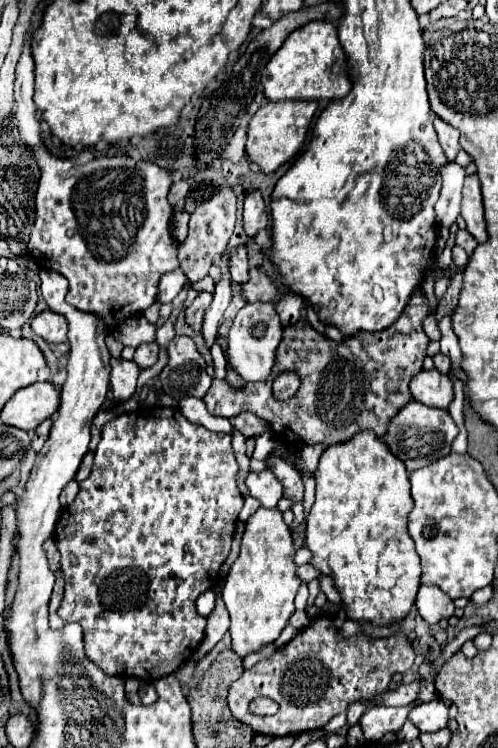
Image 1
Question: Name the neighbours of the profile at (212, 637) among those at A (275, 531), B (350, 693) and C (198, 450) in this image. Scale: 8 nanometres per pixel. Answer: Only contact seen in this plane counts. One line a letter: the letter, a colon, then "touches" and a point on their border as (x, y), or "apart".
A: touches (227, 611)
B: apart
C: touches (202, 639)

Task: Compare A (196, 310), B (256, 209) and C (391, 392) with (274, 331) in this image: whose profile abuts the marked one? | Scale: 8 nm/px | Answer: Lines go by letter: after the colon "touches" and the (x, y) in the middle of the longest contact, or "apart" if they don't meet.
A: apart
B: apart
C: touches (273, 364)

